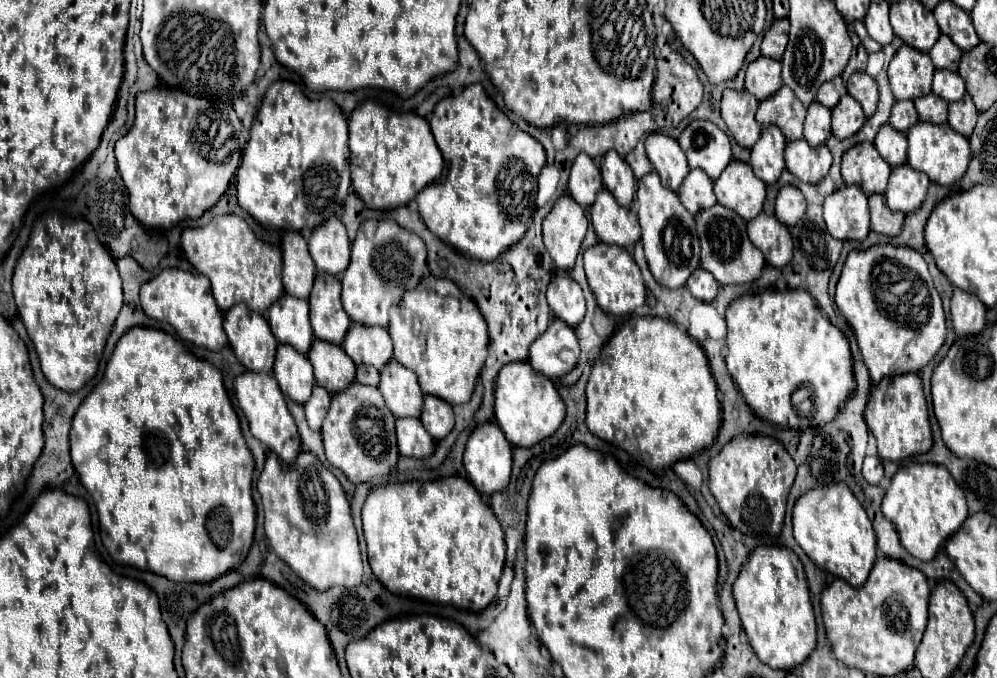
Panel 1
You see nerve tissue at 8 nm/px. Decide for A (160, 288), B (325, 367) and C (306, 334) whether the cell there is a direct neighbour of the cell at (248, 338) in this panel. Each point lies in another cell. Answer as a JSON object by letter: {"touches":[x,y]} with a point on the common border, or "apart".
{"A":{"touches":[223,328]},"B":"apart","C":{"touches":[270,328]}}

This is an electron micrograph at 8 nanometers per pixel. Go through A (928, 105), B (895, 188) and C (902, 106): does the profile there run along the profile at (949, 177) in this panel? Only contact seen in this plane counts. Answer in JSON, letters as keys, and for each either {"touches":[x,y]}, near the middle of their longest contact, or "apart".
{"A":{"touches":[932,122]},"B":{"touches":[918,170]},"C":{"touches":[912,125]}}

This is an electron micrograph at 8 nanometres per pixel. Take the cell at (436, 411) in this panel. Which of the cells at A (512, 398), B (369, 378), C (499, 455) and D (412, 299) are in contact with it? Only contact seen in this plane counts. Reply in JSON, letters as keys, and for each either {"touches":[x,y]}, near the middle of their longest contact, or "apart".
{"A":"apart","B":"apart","C":"apart","D":{"touches":[440,397]}}

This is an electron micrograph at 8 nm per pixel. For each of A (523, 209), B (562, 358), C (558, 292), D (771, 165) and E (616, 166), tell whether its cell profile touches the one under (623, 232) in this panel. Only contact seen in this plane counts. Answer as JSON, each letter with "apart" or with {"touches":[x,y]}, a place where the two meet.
{"A":"apart","B":"apart","C":"apart","D":"apart","E":{"touches":[614,197]}}

